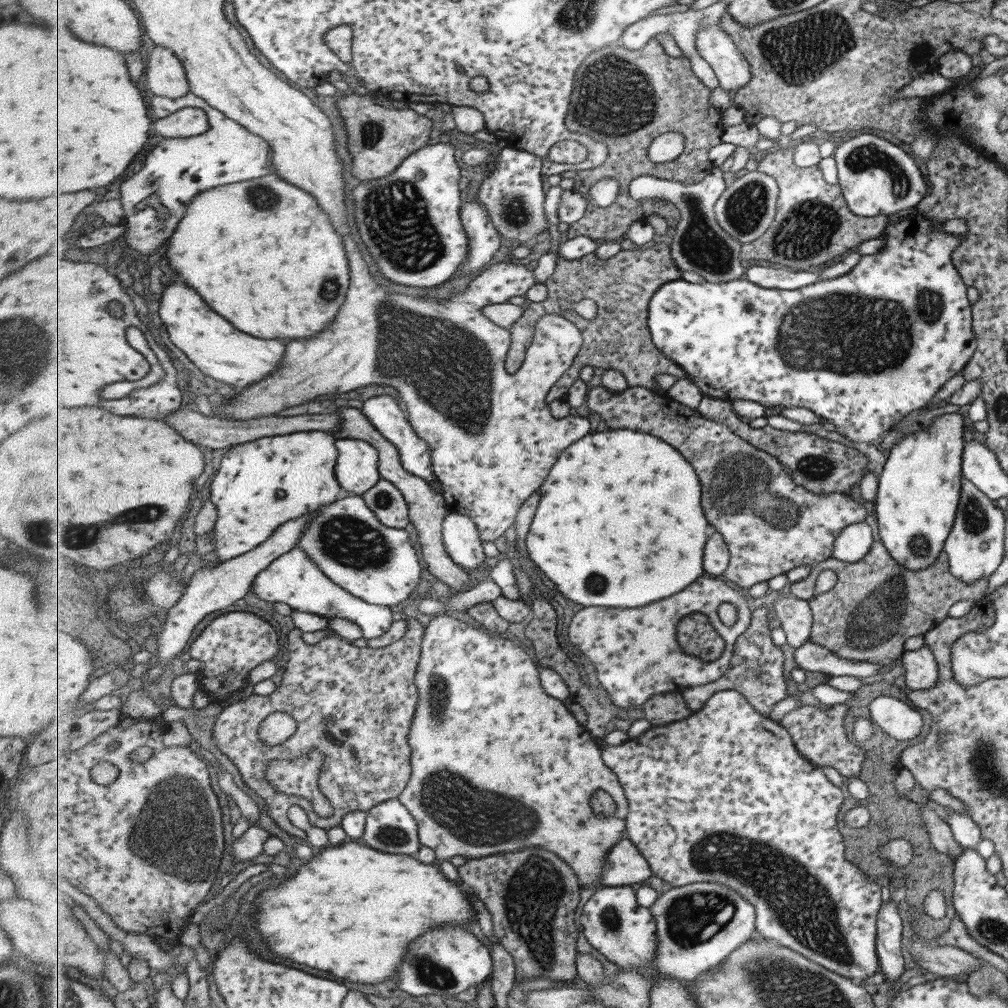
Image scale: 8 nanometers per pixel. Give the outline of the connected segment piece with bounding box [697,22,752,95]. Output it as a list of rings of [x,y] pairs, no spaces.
[[[719,22],[715,26],[708,24],[708,26],[700,28],[700,31],[697,33],[697,46],[697,52],[713,68],[720,87],[729,95],[735,95],[735,93],[752,81],[752,68],[749,61],[739,50],[739,47],[735,45],[733,37],[720,26]]]

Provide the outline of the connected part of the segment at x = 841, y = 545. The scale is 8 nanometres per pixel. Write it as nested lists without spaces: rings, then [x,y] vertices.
[[[864,522],[848,524],[833,541],[832,556],[843,562],[857,562],[872,545],[871,528]]]

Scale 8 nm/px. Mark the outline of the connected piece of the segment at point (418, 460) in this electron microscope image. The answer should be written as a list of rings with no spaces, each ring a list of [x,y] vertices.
[[[383,394],[370,397],[363,402],[361,409],[364,415],[375,425],[375,428],[377,428],[387,440],[390,440],[397,446],[403,466],[409,472],[412,472],[415,476],[424,478],[429,484],[439,479],[434,471],[431,447],[416,433],[416,430],[410,423],[410,418],[405,418],[403,410],[399,408],[399,404],[397,404],[397,400],[395,400],[393,396]]]

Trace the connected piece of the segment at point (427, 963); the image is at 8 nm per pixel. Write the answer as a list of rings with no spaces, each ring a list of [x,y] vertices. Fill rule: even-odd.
[[[440,924],[439,928],[443,930],[429,932],[427,936],[423,936],[423,940],[411,944],[411,952],[407,954],[403,972],[399,974],[401,988],[411,996],[432,994],[441,998],[453,997],[473,986],[483,984],[494,973],[492,953],[470,931],[456,924]]]

